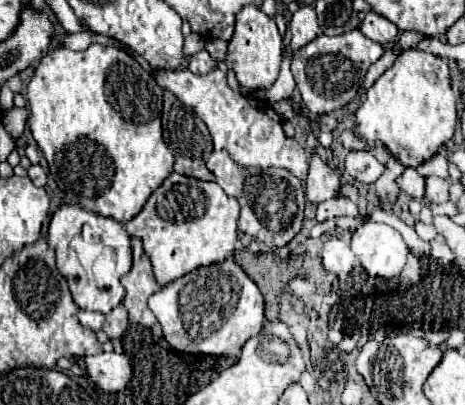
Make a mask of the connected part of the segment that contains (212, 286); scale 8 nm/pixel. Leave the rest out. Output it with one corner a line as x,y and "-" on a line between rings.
234,259
198,267
178,277
154,293
148,307
160,321
164,339
184,353
238,357
242,345
258,335
264,323
262,293

